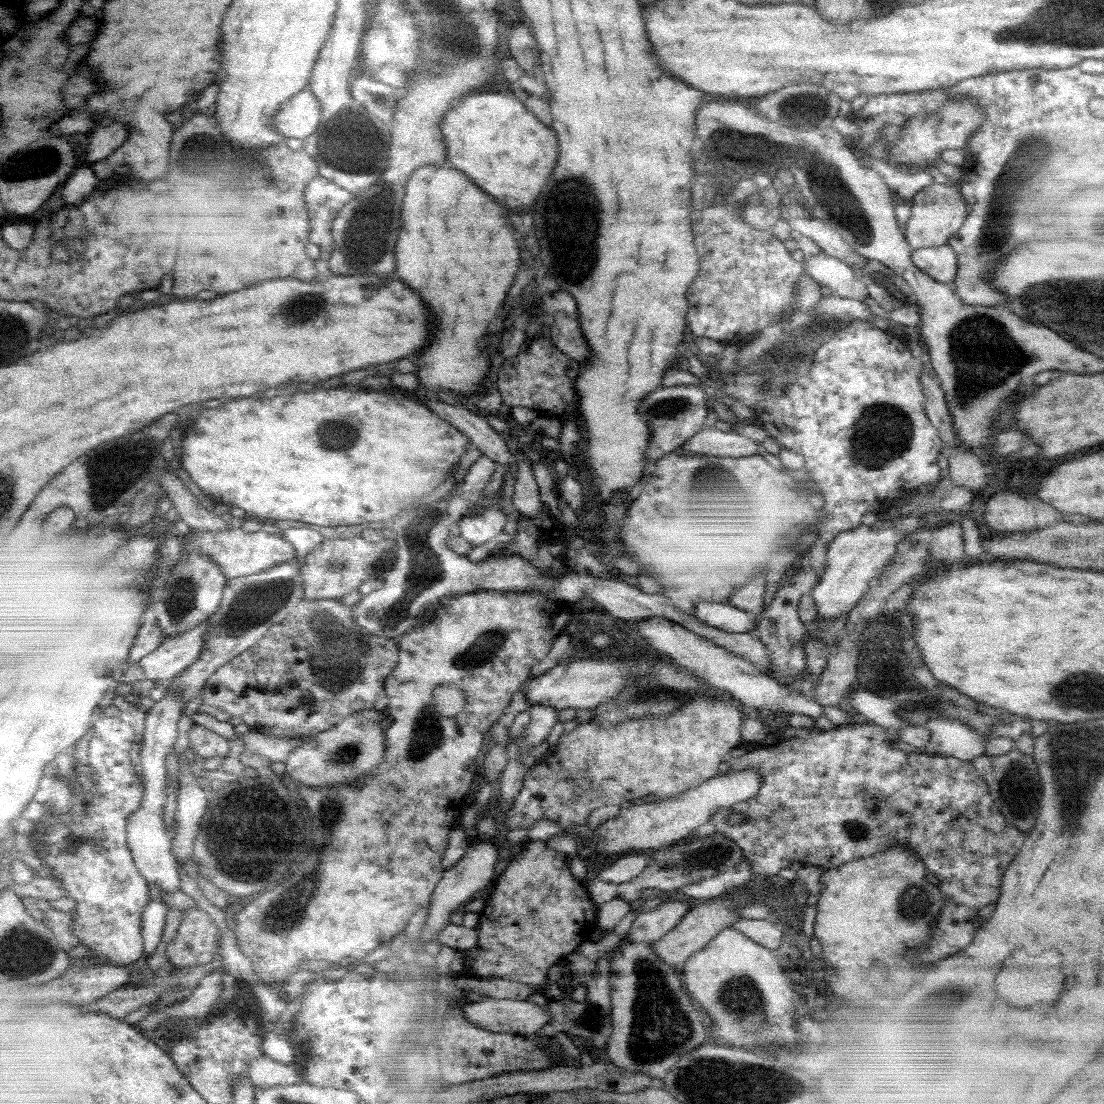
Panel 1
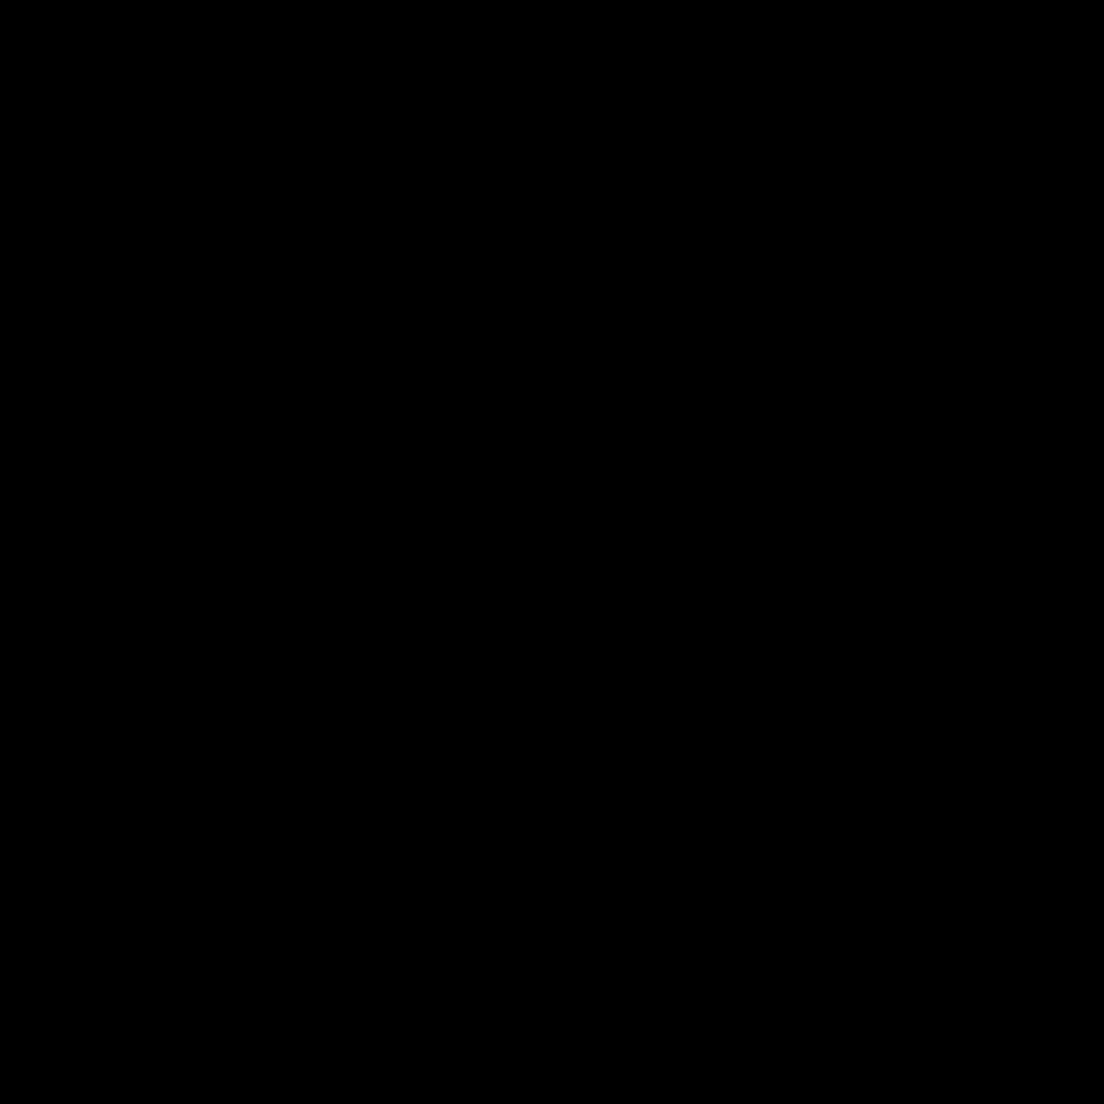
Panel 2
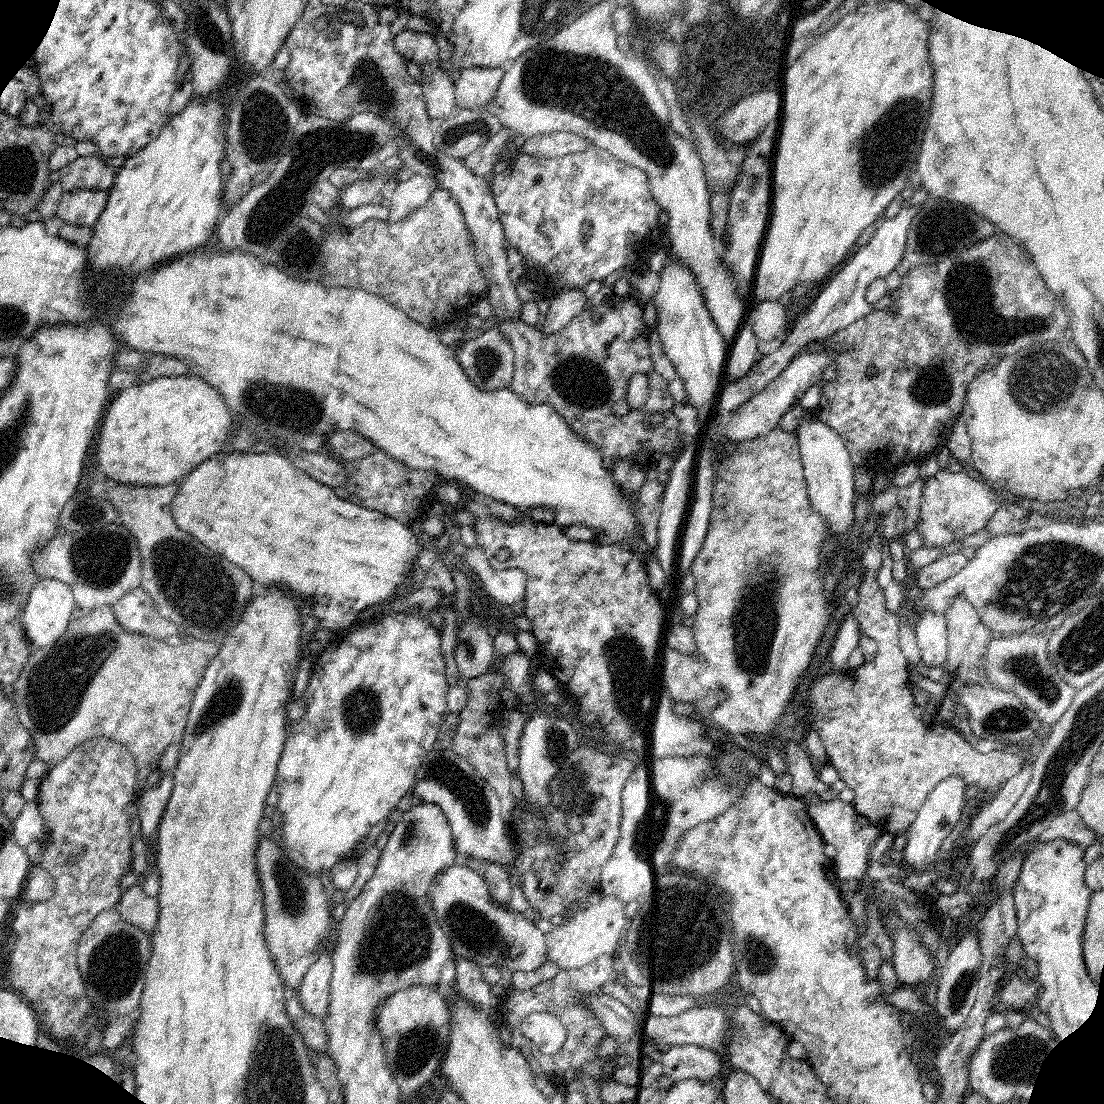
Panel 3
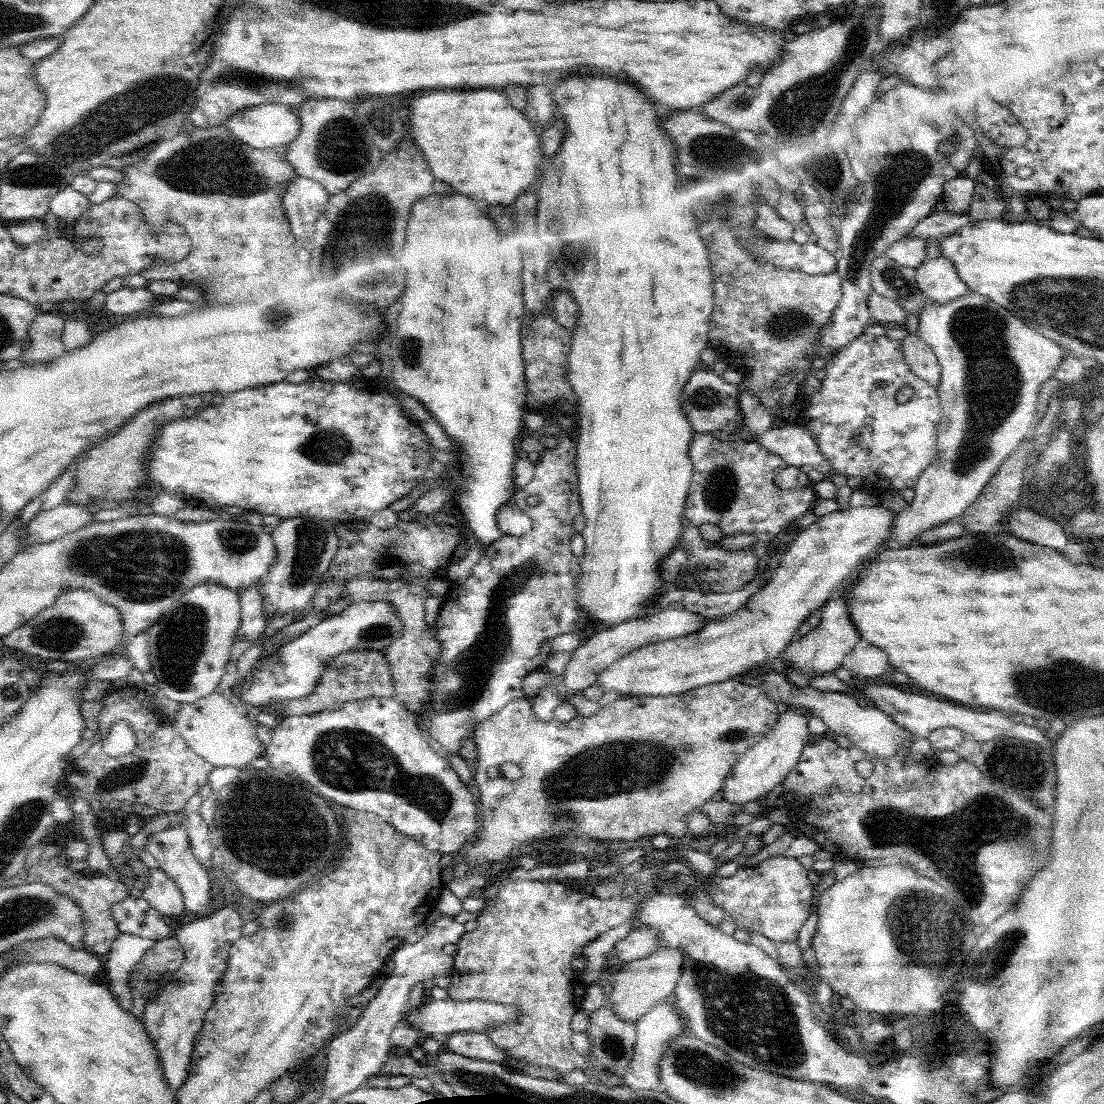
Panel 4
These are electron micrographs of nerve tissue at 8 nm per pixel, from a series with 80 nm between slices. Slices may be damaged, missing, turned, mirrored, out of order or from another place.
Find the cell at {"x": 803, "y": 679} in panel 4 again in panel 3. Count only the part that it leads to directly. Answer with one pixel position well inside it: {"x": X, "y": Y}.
{"x": 578, "y": 82}

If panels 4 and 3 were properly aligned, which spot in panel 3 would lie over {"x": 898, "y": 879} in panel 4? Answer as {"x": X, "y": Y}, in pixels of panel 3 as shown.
{"x": 991, "y": 388}

